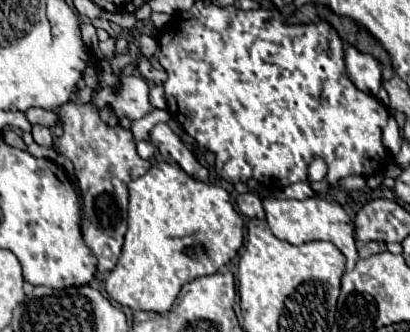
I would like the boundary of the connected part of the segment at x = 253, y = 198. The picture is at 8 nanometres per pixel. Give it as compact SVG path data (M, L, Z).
M243 193L237 195L237 207L243 215L247 217L255 217L255 219L265 219L265 211L263 211L263 203L261 197L257 197L255 193Z

